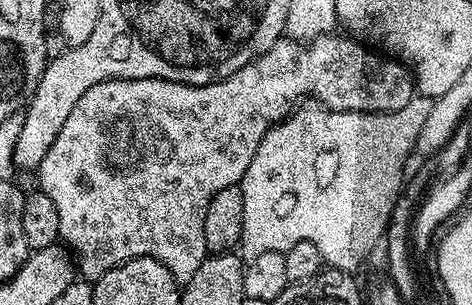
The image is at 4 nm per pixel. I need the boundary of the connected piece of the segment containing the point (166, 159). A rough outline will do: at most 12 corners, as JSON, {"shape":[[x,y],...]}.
{"shape":[[282,37],[197,87],[82,93],[38,168],[79,278],[188,283],[214,193],[311,97],[383,113],[412,72]]}

